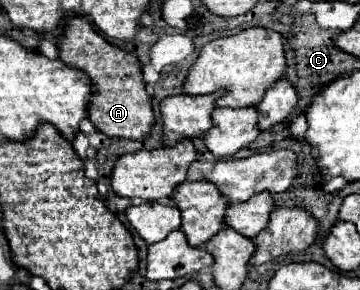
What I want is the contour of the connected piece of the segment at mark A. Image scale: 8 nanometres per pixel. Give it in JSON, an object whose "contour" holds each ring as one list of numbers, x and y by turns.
{"contour":[[72,16,66,20,64,34,60,38,58,54,68,66,74,66,88,74,92,82,92,94,88,104,88,118,98,132,106,136,144,140,154,126,154,112,150,106,150,96,144,88,140,62,134,54,108,44,86,18]]}

